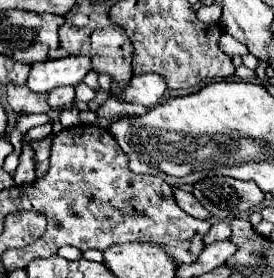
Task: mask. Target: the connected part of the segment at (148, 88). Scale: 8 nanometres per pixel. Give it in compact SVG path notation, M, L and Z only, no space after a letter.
M155 74L133 76L131 82L119 90L119 100L151 108L163 98L165 90L167 90L167 84L163 76L155 76Z

